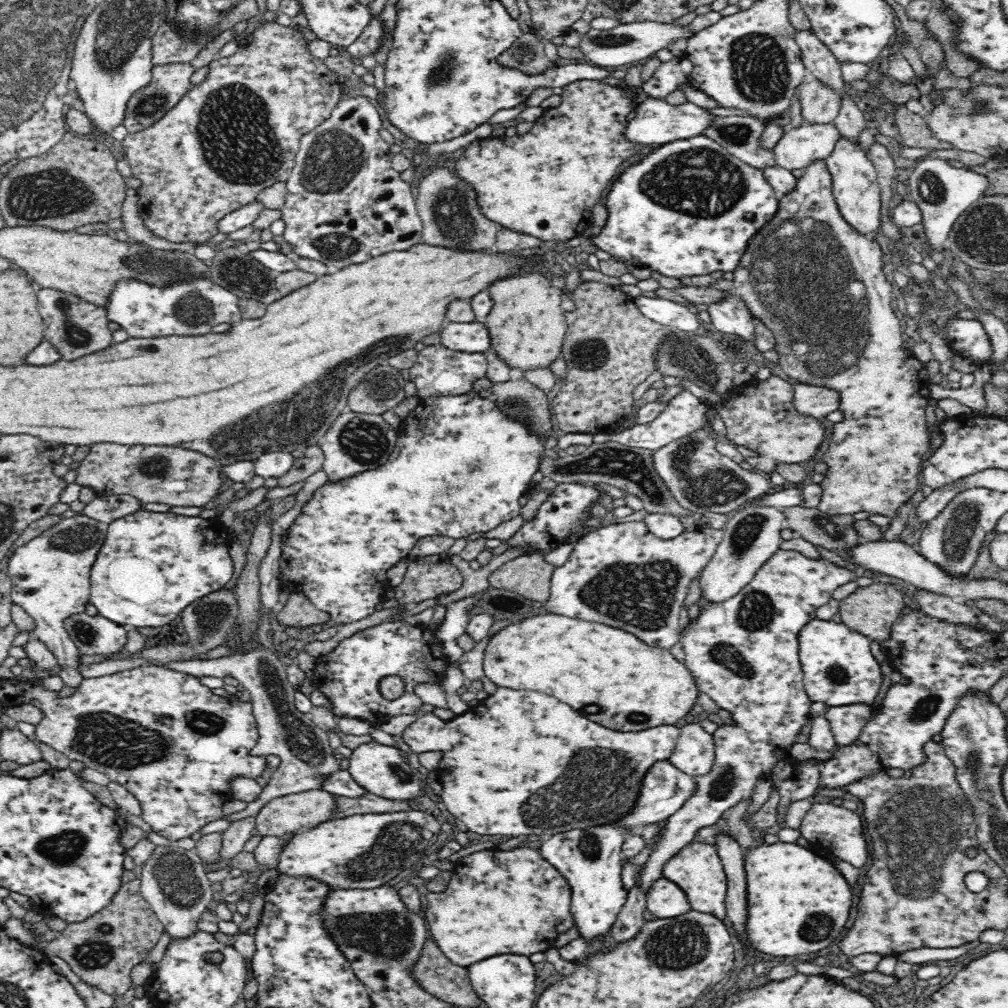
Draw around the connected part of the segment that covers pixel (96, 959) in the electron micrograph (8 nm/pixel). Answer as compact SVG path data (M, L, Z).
M138 878L127 884L120 885L119 889L113 894L111 901L106 907L100 909L98 913L93 914L86 920L68 923L60 935L53 940L39 940L38 949L50 956L58 956L68 963L72 972L92 987L104 991L108 995L124 994L129 988L135 988L135 997L144 997L145 986L136 985L132 982L131 972L134 966L148 958L150 950L156 946L160 935L165 930L164 925L156 916L156 913L150 908L148 902L142 898L140 892L140 881Z

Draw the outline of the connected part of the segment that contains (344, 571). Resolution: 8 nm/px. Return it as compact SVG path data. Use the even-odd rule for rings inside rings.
M469 390L464 394L430 395L419 399L419 403L402 419L402 430L397 431L397 443L392 454L388 457L386 464L368 469L362 473L352 475L352 478L344 478L340 482L326 482L320 488L316 488L303 506L300 513L285 530L281 546L281 557L279 560L280 585L292 593L304 593L312 601L316 608L330 613L334 621L342 624L360 620L372 614L374 604L379 602L379 596L388 588L387 572L390 567L395 566L400 558L409 554L416 546L420 538L425 536L448 536L450 538L462 538L470 536L474 532L486 532L496 528L505 520L512 520L520 514L520 497L531 493L530 481L532 476L540 470L540 460L544 456L547 436L542 433L534 433L532 425L526 423L526 419L520 419L516 415L506 415L494 396L484 397L476 391Z

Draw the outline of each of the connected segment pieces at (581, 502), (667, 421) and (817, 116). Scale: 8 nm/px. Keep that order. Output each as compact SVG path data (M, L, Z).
M558 483L557 488L548 496L546 502L538 508L536 519L526 522L512 537L508 540L510 547L519 544L533 544L533 552L543 553L551 548L564 543L565 534L570 527L583 525L585 510L589 510L594 500L598 498L599 489L591 484L580 486L573 483Z
M683 387L673 399L670 399L665 404L660 414L652 422L628 427L620 434L613 435L611 438L624 446L644 448L653 452L663 446L668 446L671 442L678 441L679 438L690 436L698 430L710 429L709 425L712 422L710 412L712 410L711 405L706 404L706 402Z
M807 76L798 87L803 123L833 124L839 113L839 98L819 80Z

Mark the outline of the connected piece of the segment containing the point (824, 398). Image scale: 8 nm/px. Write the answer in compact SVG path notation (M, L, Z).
M796 383L793 389L793 405L804 416L819 419L839 408L839 394L831 388Z

